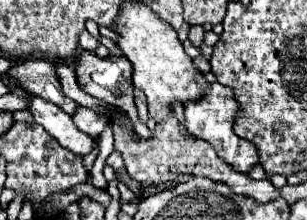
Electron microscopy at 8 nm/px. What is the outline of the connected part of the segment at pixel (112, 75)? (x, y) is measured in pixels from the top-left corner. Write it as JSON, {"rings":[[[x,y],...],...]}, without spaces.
{"rings":[[[81,51],[75,59],[75,75],[77,75],[77,83],[79,87],[89,93],[91,97],[99,99],[101,103],[105,105],[113,105],[113,107],[119,107],[121,111],[125,111],[131,119],[131,123],[139,123],[139,117],[137,117],[137,109],[135,109],[135,103],[133,103],[133,81],[131,81],[131,75],[133,75],[133,69],[129,65],[129,61],[121,55],[121,57],[97,57],[93,51]]]}

